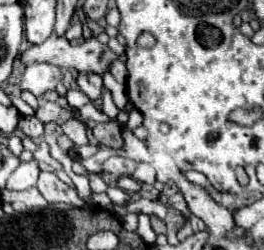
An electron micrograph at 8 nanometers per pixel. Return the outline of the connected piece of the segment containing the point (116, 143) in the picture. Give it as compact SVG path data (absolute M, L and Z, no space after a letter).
M120 111L114 121L96 123L96 125L94 125L94 137L96 137L102 145L106 145L106 147L122 149L122 145L124 145L122 127L124 127L126 121L128 121L128 113L126 113L126 111Z

